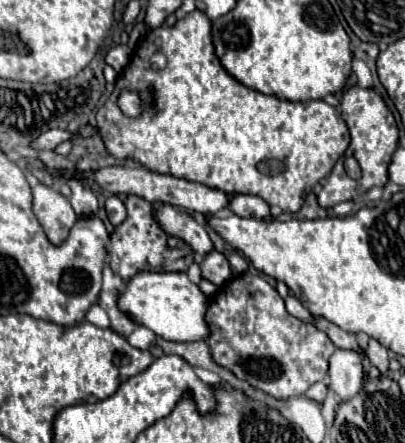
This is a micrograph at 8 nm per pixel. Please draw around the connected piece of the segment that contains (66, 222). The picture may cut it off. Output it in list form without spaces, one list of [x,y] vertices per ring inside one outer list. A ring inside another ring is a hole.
[[[43,183],[33,189],[33,213],[37,215],[49,241],[55,245],[67,239],[69,227],[73,227],[73,223],[77,221],[69,199]]]

